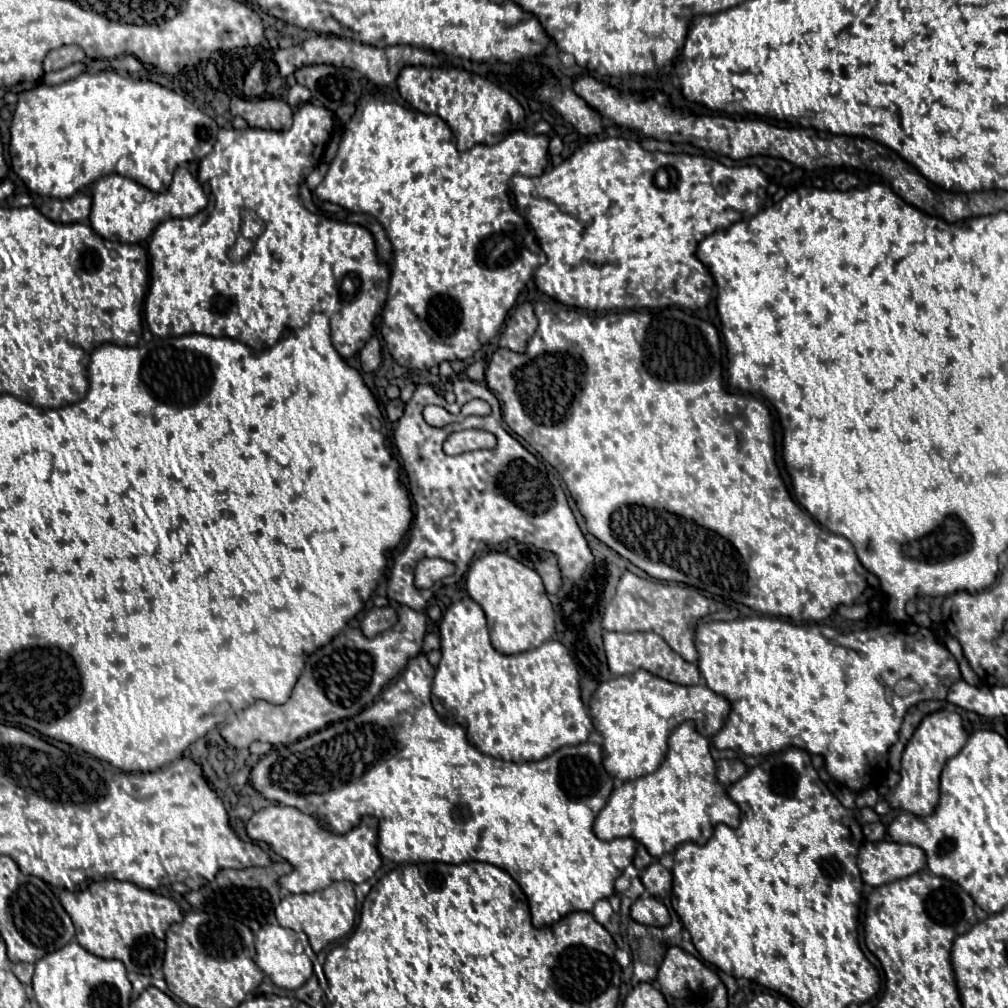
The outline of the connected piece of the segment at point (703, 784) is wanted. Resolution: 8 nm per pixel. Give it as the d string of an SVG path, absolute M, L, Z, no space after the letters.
M686 721L670 735L668 755L656 773L624 781L612 791L594 823L594 833L608 841L616 837L634 837L652 857L662 857L686 841L704 845L718 823L736 829L740 823L740 809L716 779L710 741L698 733L694 721Z

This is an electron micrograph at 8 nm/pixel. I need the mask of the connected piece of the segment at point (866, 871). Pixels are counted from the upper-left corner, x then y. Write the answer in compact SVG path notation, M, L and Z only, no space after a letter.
M866 841L858 853L858 867L864 883L880 887L896 879L910 877L924 869L926 853L914 845L894 841Z

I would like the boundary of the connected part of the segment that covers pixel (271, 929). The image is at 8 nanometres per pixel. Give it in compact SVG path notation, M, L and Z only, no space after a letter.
M264 925L256 933L256 965L270 977L270 981L282 989L298 989L312 975L312 963L316 960L308 937L304 932L295 932L280 925Z

